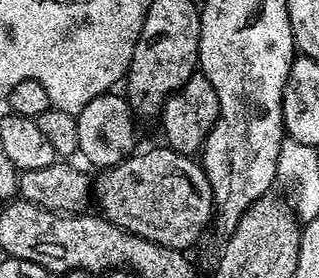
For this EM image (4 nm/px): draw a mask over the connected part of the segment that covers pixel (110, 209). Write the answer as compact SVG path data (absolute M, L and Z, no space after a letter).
M160 144L160 146L153 147L152 150L145 151L144 154L142 154L142 152L134 153L130 158L126 158L123 162L118 162L115 166L106 167L100 174L103 175L101 175L99 179L96 177L93 182L93 198L94 201L95 198L99 201L98 213L106 218L108 222L115 222L123 230L128 230L130 234L141 236L153 244L161 244L170 250L182 250L184 252L190 251L190 246L193 245L206 230L208 233L209 227L212 225L215 217L215 198L211 195L211 185L207 179L206 172L203 170L202 165L200 165L192 155L182 154L176 150L172 150L171 147L166 144Z

